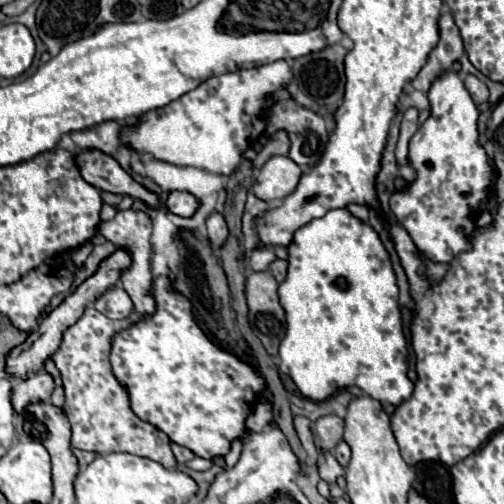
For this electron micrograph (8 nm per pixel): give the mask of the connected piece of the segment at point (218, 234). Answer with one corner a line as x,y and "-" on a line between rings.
214,212
210,214
210,218
206,220
206,226
208,226
208,240
210,240
210,246
214,252
218,252
222,248
222,244
226,242
228,238
228,228
226,228
226,222
224,218

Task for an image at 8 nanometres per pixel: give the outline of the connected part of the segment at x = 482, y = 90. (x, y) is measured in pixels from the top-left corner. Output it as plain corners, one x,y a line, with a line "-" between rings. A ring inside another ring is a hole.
468,74
468,76
464,78
464,86
466,86
466,90
470,92
474,104
484,104
484,102
488,102
488,88
486,88
486,84
484,84
482,80
478,80
476,76

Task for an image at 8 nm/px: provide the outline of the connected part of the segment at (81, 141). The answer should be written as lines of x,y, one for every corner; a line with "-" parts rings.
110,120
98,124
96,128
86,128
84,132
72,132
72,140
80,150
100,150
104,154
114,154
118,148
118,136
122,130
122,122

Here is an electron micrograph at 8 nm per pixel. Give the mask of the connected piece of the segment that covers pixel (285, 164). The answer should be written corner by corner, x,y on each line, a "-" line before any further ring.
272,156
258,172
252,186
256,198
268,202
290,196
300,182
302,168
288,156

